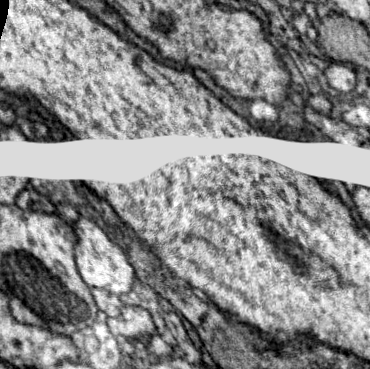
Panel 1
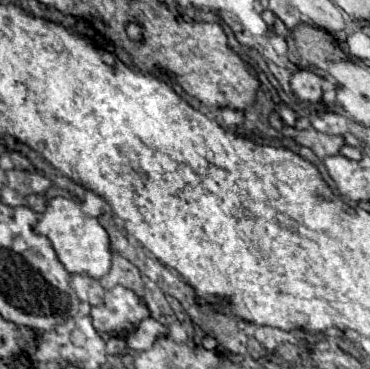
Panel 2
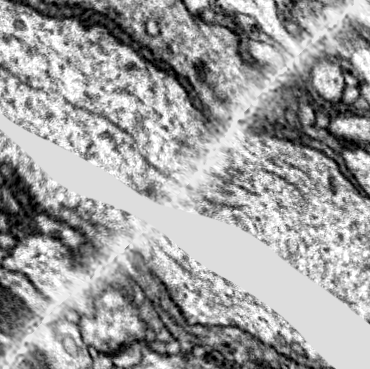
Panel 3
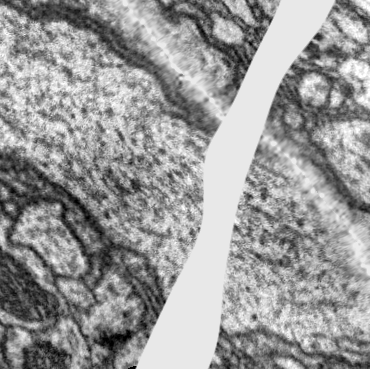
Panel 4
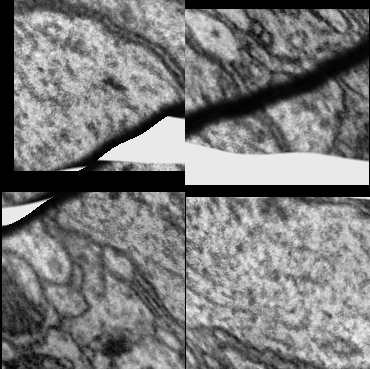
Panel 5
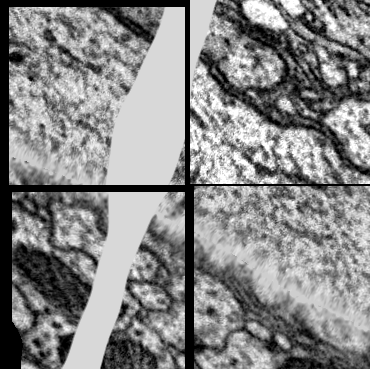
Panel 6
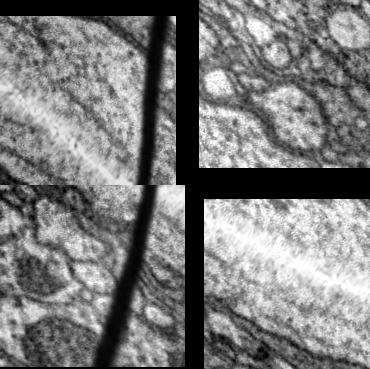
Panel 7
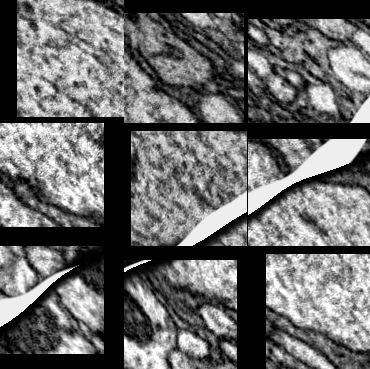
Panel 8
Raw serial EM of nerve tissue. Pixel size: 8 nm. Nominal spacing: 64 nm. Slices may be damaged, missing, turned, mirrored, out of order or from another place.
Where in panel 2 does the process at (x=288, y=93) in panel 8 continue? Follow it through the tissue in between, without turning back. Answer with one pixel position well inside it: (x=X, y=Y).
(x=307, y=86)

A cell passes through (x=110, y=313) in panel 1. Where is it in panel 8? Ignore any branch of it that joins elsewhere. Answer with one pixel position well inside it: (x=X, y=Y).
(x=47, y=261)

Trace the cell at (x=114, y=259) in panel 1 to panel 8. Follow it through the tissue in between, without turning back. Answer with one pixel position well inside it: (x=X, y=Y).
(x=6, y=213)

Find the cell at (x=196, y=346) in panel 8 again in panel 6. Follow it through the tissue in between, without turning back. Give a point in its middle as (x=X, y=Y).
(x=259, y=330)

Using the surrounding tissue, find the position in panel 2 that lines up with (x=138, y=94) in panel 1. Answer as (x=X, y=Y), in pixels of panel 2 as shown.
(x=110, y=106)

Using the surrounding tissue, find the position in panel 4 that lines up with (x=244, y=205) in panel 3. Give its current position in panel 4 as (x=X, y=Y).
(x=245, y=240)

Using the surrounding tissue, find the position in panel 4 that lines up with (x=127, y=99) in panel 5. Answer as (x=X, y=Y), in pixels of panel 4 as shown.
(x=111, y=112)

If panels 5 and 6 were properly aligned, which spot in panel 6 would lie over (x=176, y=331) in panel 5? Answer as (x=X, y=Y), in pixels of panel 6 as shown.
(x=263, y=320)

